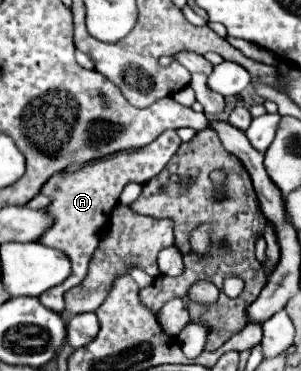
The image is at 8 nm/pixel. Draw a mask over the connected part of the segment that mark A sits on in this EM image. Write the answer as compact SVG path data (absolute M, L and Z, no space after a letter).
M166 130L152 144L144 146L138 152L118 152L108 158L100 158L86 164L78 172L64 170L46 182L46 188L42 188L42 194L54 198L54 202L46 208L50 216L54 218L54 226L38 242L66 252L68 258L72 260L70 278L66 278L66 282L46 290L46 294L40 296L46 308L54 312L64 312L64 294L86 278L88 262L100 242L100 232L104 232L104 228L110 224L110 214L116 208L124 186L130 182L146 184L148 180L158 176L162 168L168 164L168 160L174 156L178 146L180 146L180 138L176 130Z

